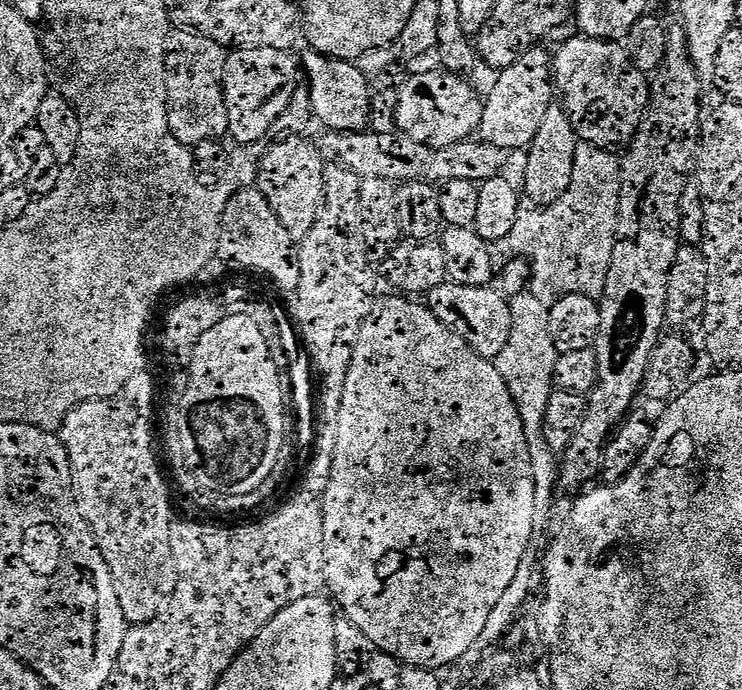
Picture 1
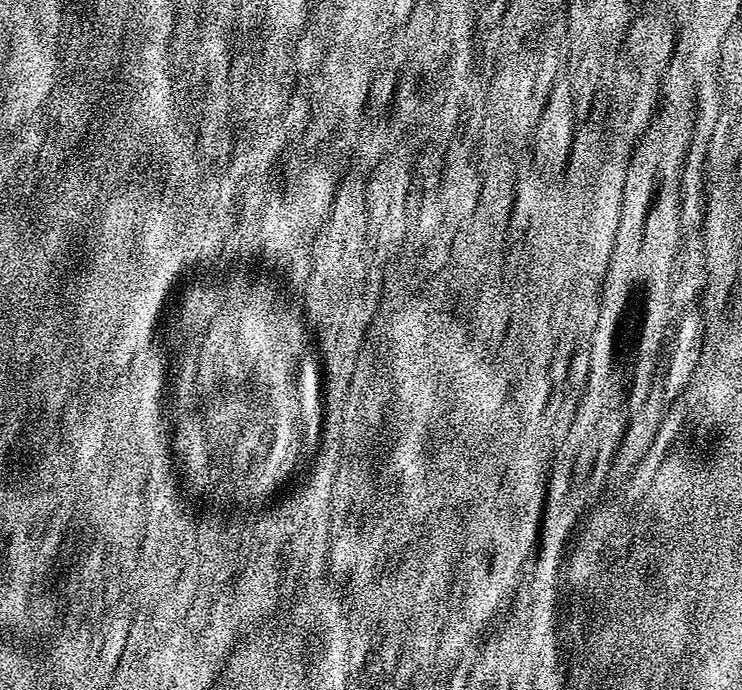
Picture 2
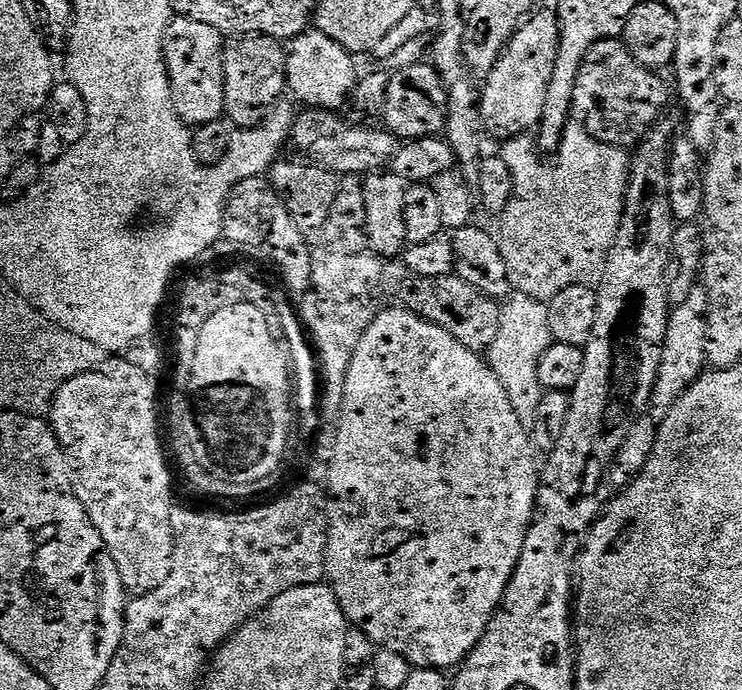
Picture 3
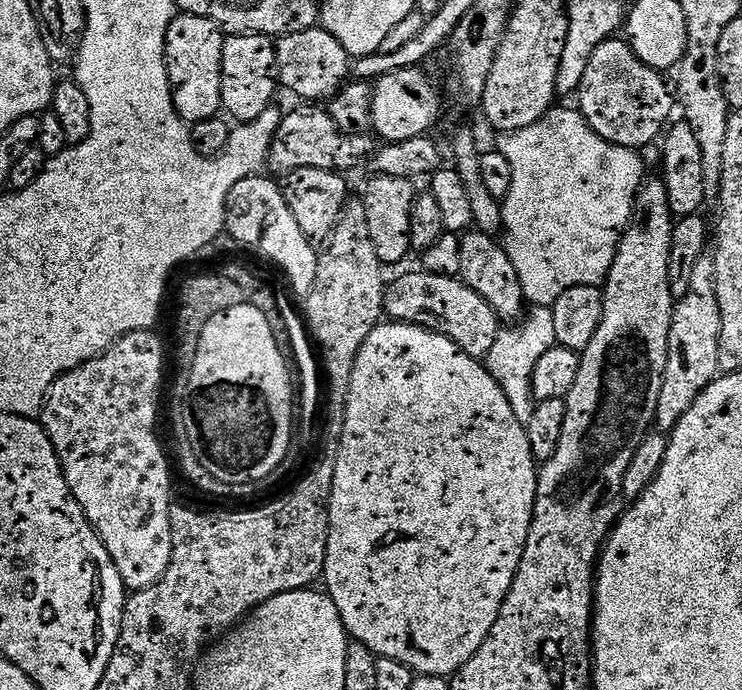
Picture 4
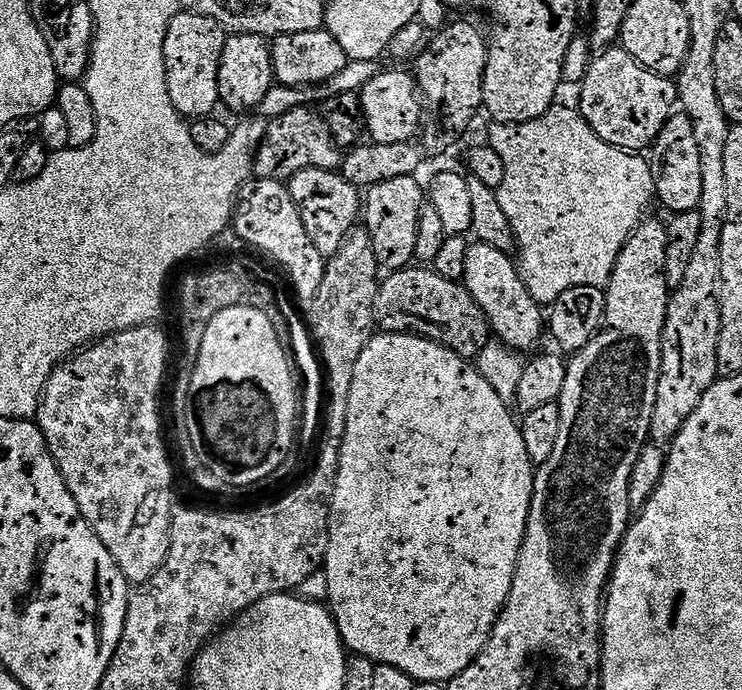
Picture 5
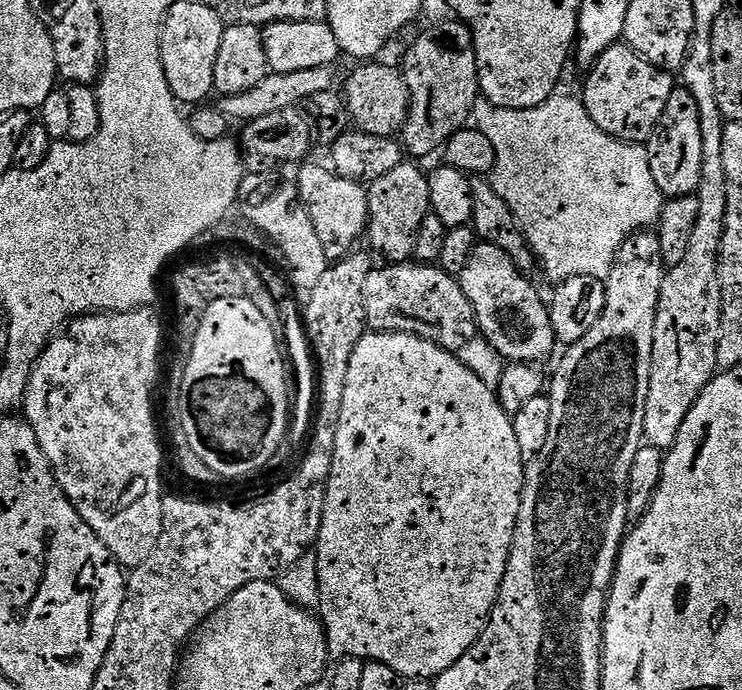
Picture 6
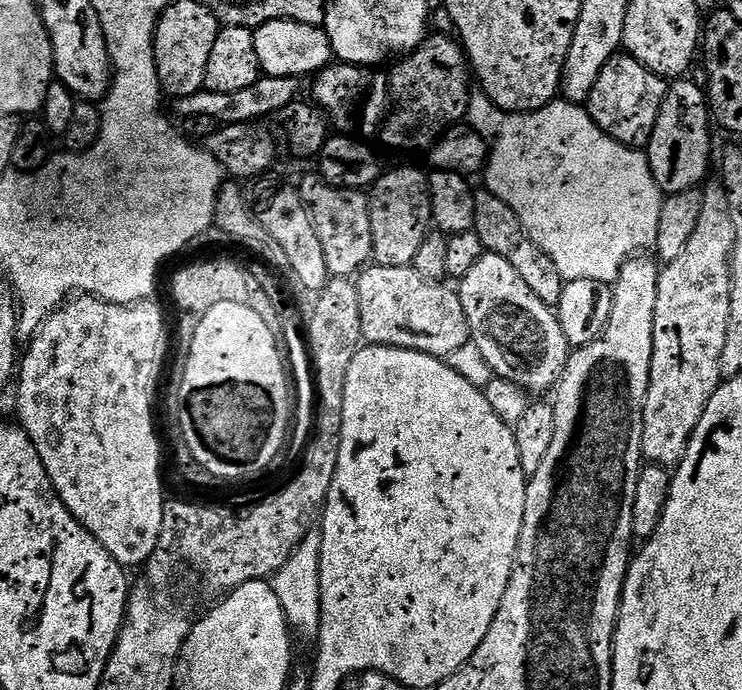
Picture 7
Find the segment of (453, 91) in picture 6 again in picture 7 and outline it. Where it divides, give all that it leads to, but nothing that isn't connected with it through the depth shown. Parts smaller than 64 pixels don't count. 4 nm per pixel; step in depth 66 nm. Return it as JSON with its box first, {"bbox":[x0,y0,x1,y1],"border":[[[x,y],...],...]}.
{"bbox":[382,35,470,153],"border":[[[425,35],[419,46],[395,63],[398,64],[394,68],[395,73],[389,77],[389,89],[393,97],[401,101],[398,110],[387,117],[382,129],[384,144],[392,152],[418,150],[427,153],[445,129],[459,125],[468,115],[470,72],[463,47],[459,39],[451,35],[432,35]]]}

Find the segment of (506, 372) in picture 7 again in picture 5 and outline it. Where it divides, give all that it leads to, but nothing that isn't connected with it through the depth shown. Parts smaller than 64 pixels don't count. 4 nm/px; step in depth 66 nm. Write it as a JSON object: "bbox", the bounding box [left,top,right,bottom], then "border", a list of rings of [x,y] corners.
{"bbox":[462,243,546,354],"border":[[[469,243],[462,283],[471,296],[480,299],[480,308],[486,314],[497,341],[520,354],[533,351],[531,348],[539,342],[540,335],[543,332],[545,335],[546,320],[543,315],[540,317],[542,305],[529,297],[517,261],[509,253],[489,244]]]}

